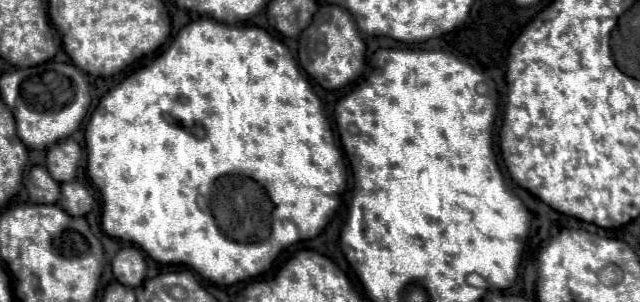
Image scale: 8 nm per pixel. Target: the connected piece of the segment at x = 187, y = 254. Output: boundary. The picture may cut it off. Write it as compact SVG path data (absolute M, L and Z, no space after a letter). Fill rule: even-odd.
M199 17L184 25L178 31L178 47L168 45L148 67L142 67L127 76L120 85L114 87L114 91L110 89L86 125L85 141L88 175L104 199L102 229L110 237L138 245L150 259L158 263L188 265L202 279L208 279L216 285L234 285L238 281L245 281L248 285L248 280L254 282L262 279L283 250L295 243L314 239L322 232L334 217L346 191L344 157L334 145L332 129L326 123L320 99L308 83L308 77L298 69L288 47L260 27L224 25L210 17ZM164 113L168 113L174 123L164 121Z

